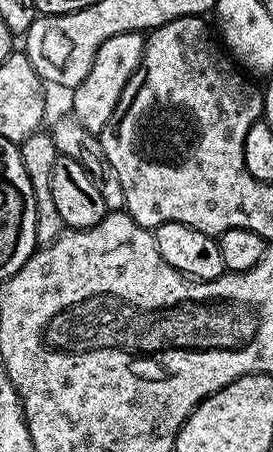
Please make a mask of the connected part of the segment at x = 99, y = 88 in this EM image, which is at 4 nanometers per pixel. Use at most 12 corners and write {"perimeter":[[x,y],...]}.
{"perimeter":[[144,36],[109,37],[74,88],[73,118],[103,130],[143,59]]}

